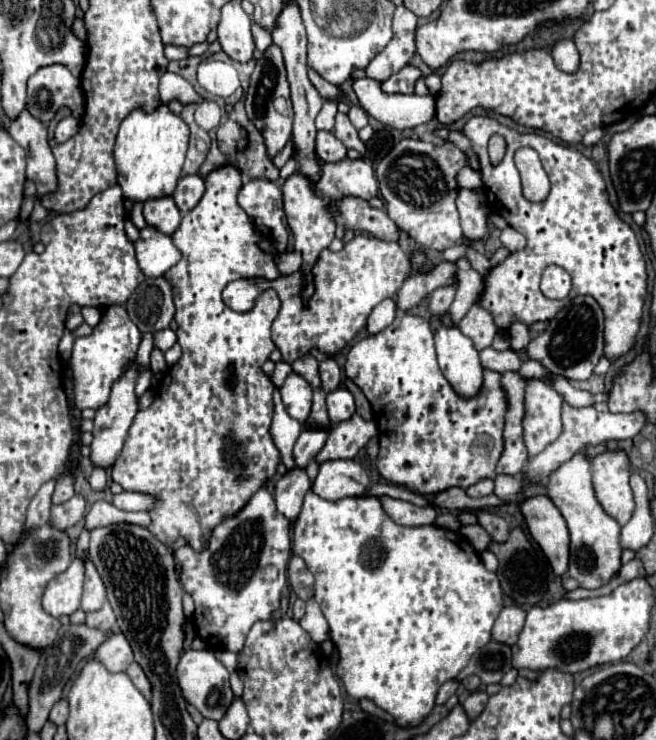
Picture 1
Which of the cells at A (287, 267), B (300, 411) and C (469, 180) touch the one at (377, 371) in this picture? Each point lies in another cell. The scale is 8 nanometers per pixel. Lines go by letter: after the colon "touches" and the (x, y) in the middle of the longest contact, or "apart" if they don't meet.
A: apart
B: apart
C: apart

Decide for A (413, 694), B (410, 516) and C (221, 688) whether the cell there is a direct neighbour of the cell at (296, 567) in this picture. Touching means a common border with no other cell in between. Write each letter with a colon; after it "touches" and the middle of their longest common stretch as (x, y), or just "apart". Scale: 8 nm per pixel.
A: touches (307, 569)
B: apart
C: apart

